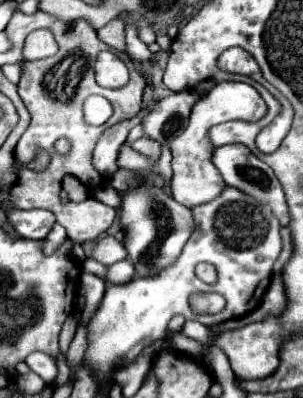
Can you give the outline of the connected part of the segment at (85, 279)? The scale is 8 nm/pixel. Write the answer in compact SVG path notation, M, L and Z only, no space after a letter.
M82 274L80 278L80 294L84 294L86 298L86 308L82 314L88 314L88 310L96 310L104 298L104 290L106 290L106 284L102 278L98 276L92 276L92 274Z

